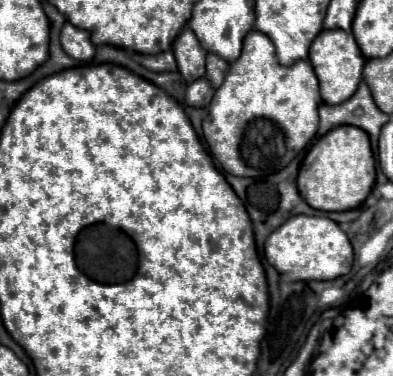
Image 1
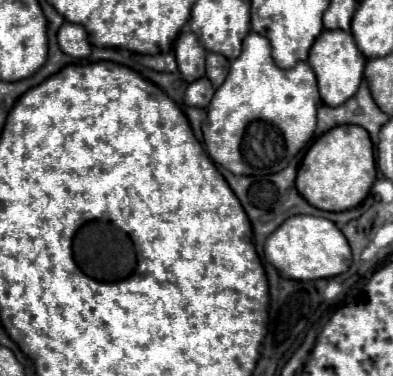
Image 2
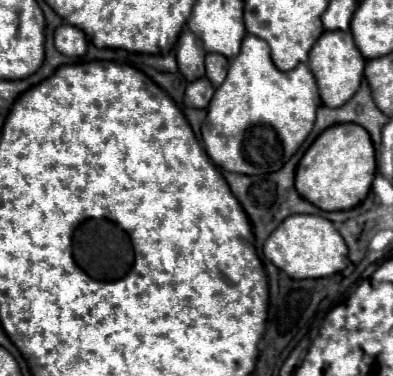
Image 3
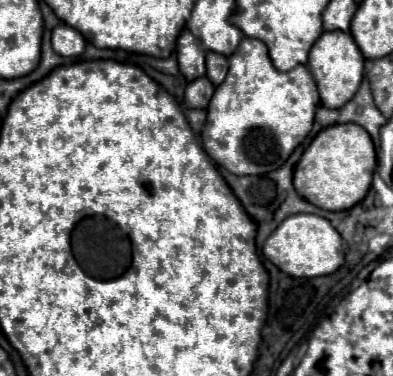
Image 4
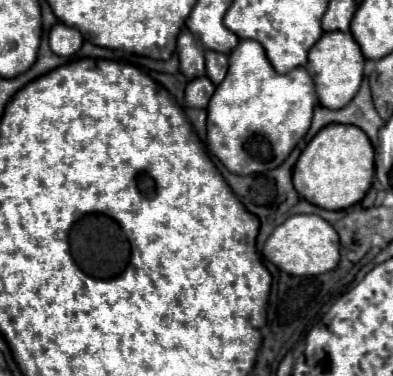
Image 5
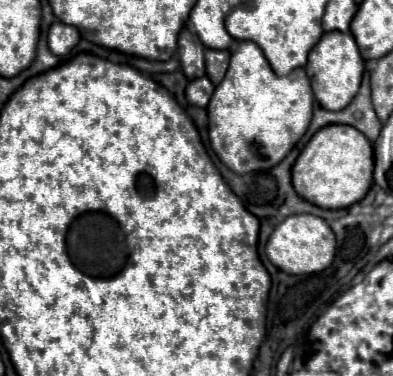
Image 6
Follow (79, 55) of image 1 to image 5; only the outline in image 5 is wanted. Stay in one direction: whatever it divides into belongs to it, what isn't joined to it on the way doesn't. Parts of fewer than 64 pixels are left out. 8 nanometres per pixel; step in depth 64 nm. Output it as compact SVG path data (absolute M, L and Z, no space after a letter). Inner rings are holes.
M62 22L54 24L50 30L50 48L56 56L72 56L82 46L80 30L66 26Z

